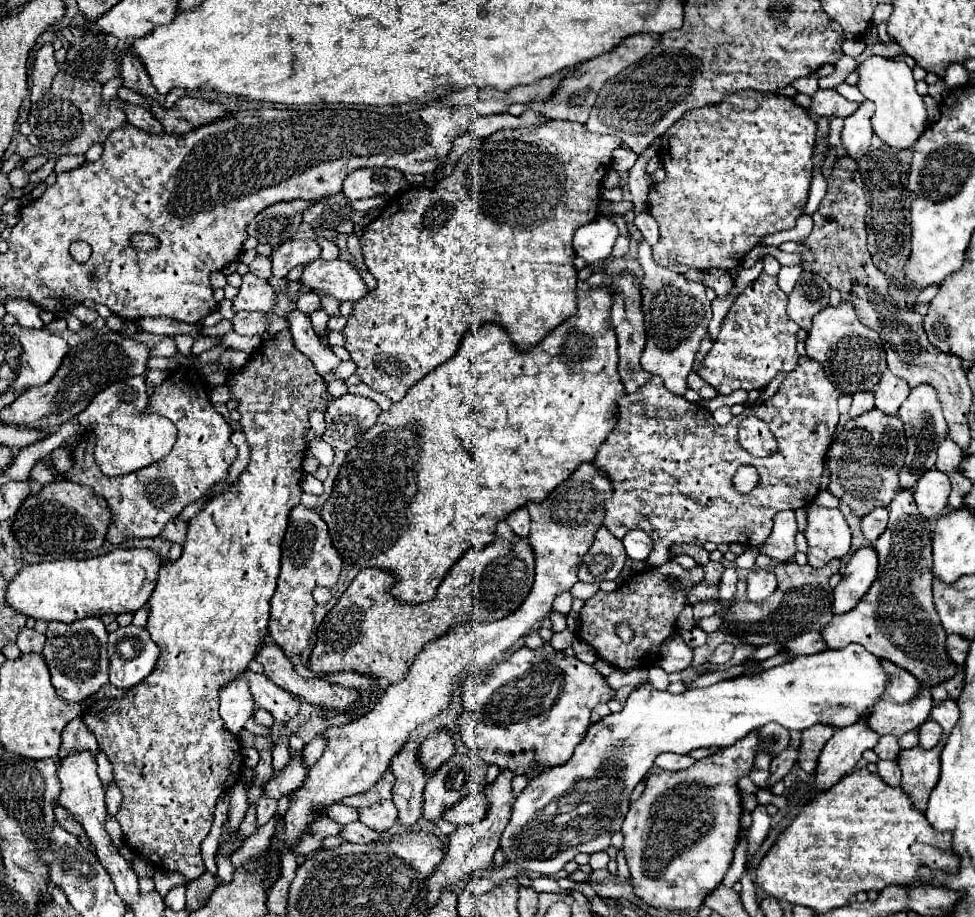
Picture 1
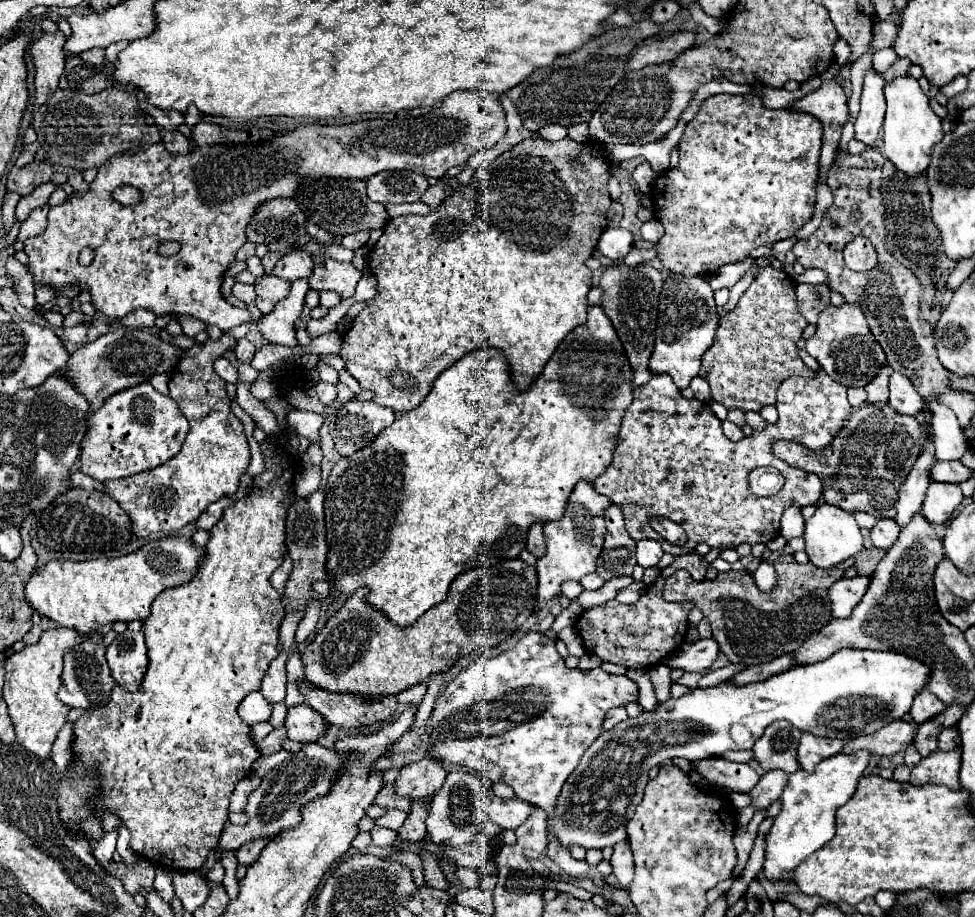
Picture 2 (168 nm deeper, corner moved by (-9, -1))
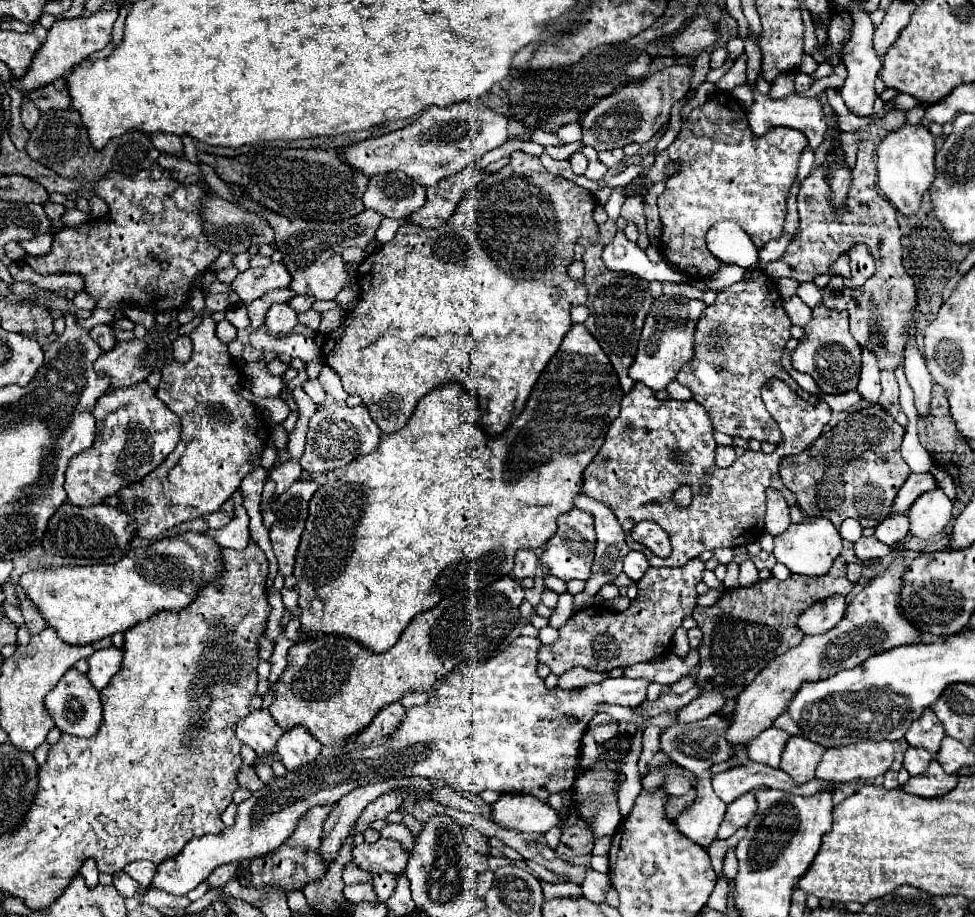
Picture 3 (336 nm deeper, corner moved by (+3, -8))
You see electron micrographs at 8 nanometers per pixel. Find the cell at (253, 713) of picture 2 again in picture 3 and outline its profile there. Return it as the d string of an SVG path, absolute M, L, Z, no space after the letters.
M252 710L236 724L236 736L242 744L254 748L258 756L264 756L276 748L276 742L284 730L276 726L268 710Z

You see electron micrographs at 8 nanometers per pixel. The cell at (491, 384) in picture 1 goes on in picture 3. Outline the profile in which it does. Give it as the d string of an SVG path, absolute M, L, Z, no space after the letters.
M574 324L568 334L564 336L558 352L552 356L544 372L540 374L522 414L498 436L490 436L480 418L480 408L476 398L462 386L462 382L444 382L442 386L436 386L430 390L416 406L414 414L410 416L408 424L392 434L382 434L382 440L374 454L364 454L360 458L354 458L342 468L330 470L326 474L326 482L316 490L316 494L310 500L310 516L306 520L306 528L300 540L294 576L298 580L296 592L300 594L300 608L302 608L302 632L304 634L340 634L348 636L352 640L362 642L372 652L386 652L390 646L394 646L404 632L404 628L410 624L410 620L426 612L428 608L436 606L442 598L456 590L464 588L484 588L496 578L502 578L512 572L514 566L514 554L520 548L540 548L552 534L556 532L556 520L560 514L574 508L574 498L582 492L582 480L586 466L596 458L600 446L604 444L604 436L608 432L608 426L618 418L620 414L620 400L622 400L622 388L618 382L618 376L608 360L608 356L602 352L596 338L584 328L584 324Z

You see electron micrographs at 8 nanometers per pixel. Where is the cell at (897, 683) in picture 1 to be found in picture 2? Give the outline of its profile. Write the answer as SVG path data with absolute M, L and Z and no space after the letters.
M924 689L922 693L916 695L910 717L914 723L924 723L936 715L940 715L940 711L944 711L944 703L940 703L940 699L936 699L936 695L932 695L928 689Z

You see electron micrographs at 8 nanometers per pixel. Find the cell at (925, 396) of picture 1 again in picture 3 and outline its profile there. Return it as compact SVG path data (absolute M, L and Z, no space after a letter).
M890 514L878 528L876 528L876 538L888 546L898 542L908 534L910 522L906 514Z

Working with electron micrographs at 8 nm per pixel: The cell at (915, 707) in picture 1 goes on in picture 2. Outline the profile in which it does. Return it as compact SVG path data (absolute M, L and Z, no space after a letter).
M892 721L892 723L884 725L880 731L872 733L872 735L864 735L864 737L856 737L856 739L848 741L842 751L846 755L850 755L850 753L856 753L856 751L864 749L872 755L894 757L896 753L904 751L912 743L914 731L916 731L914 723Z

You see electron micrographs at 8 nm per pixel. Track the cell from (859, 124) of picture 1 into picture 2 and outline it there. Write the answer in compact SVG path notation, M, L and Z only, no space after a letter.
M870 67L864 77L860 113L856 119L856 139L858 141L876 141L876 137L882 129L882 121L884 121L884 113L886 113L884 83L886 83L886 79L880 77Z

